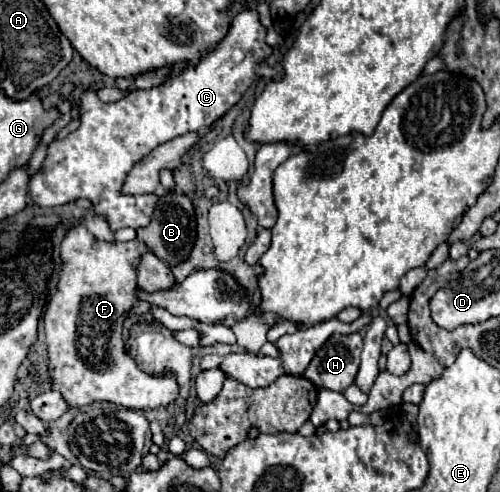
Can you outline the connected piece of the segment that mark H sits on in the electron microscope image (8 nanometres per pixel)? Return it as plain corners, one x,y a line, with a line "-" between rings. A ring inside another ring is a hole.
334,333
314,355
304,377
310,379
316,387
344,391
354,383
360,365
362,337
360,333
338,335

